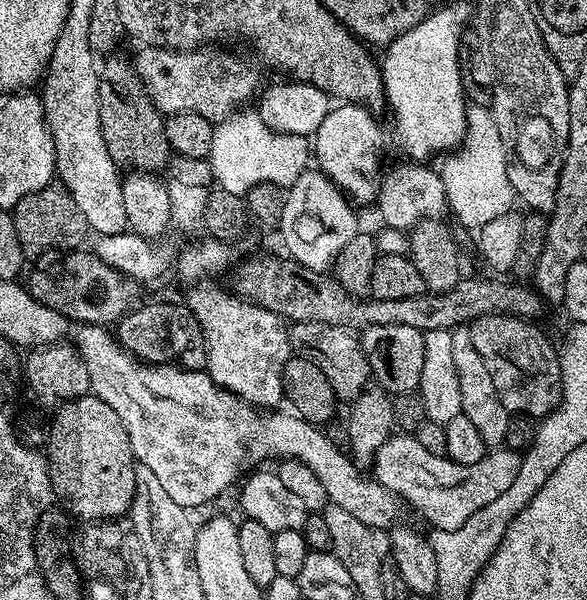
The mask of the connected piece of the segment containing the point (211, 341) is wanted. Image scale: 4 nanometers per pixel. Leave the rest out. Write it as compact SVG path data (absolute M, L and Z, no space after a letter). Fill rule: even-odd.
M197 286L187 299L205 333L205 370L216 386L230 390L250 406L280 407L277 405L283 402L284 366L291 357L287 322L267 307L228 292L213 286Z

